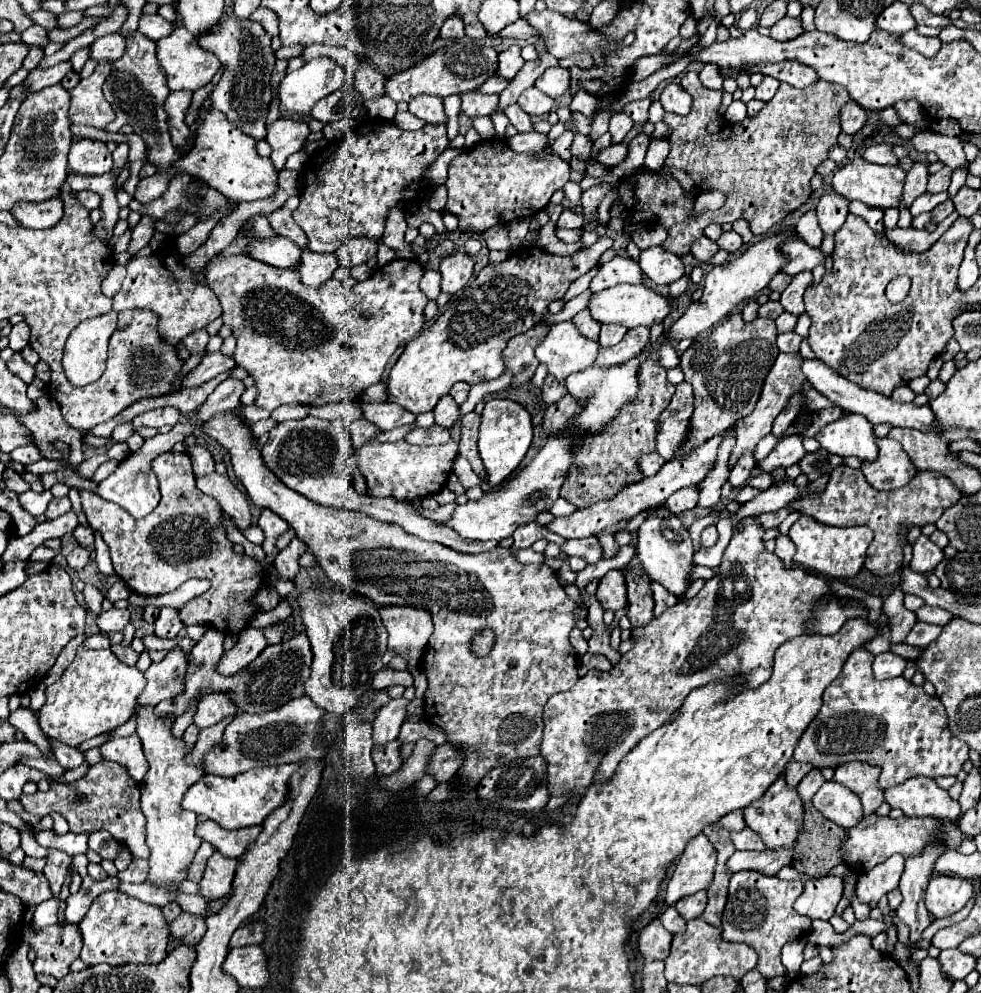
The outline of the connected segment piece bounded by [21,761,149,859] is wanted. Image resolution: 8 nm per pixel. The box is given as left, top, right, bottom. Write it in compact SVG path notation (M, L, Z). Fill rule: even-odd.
M99 761L89 769L89 773L75 781L75 783L51 783L51 789L47 793L37 791L35 795L21 795L21 803L25 811L33 815L47 815L51 811L59 811L69 827L71 833L93 833L99 829L109 831L119 843L129 847L129 851L135 857L149 857L149 847L145 843L145 819L141 813L141 785L129 777L127 769L117 763ZM77 793L81 793L85 799L81 803L75 803Z

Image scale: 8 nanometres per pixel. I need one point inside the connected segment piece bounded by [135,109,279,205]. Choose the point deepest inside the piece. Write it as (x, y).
(227, 159)

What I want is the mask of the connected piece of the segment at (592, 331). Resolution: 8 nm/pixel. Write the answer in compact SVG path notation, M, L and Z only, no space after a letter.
M583 309L583 311L579 311L573 319L573 325L587 337L587 339L593 339L593 341L597 341L597 337L599 337L599 323L597 321L593 321L593 317L589 317L589 309Z

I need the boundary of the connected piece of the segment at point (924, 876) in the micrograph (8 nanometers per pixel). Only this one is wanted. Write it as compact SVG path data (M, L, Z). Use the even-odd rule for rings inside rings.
M931 845L929 849L925 849L921 855L917 857L909 857L905 861L905 871L901 875L901 895L903 901L901 905L895 909L895 915L899 917L901 923L905 923L911 931L911 945L921 937L923 929L931 925L931 917L929 911L925 909L925 889L927 883L931 879L933 873L933 861L941 855L941 847L939 845Z

